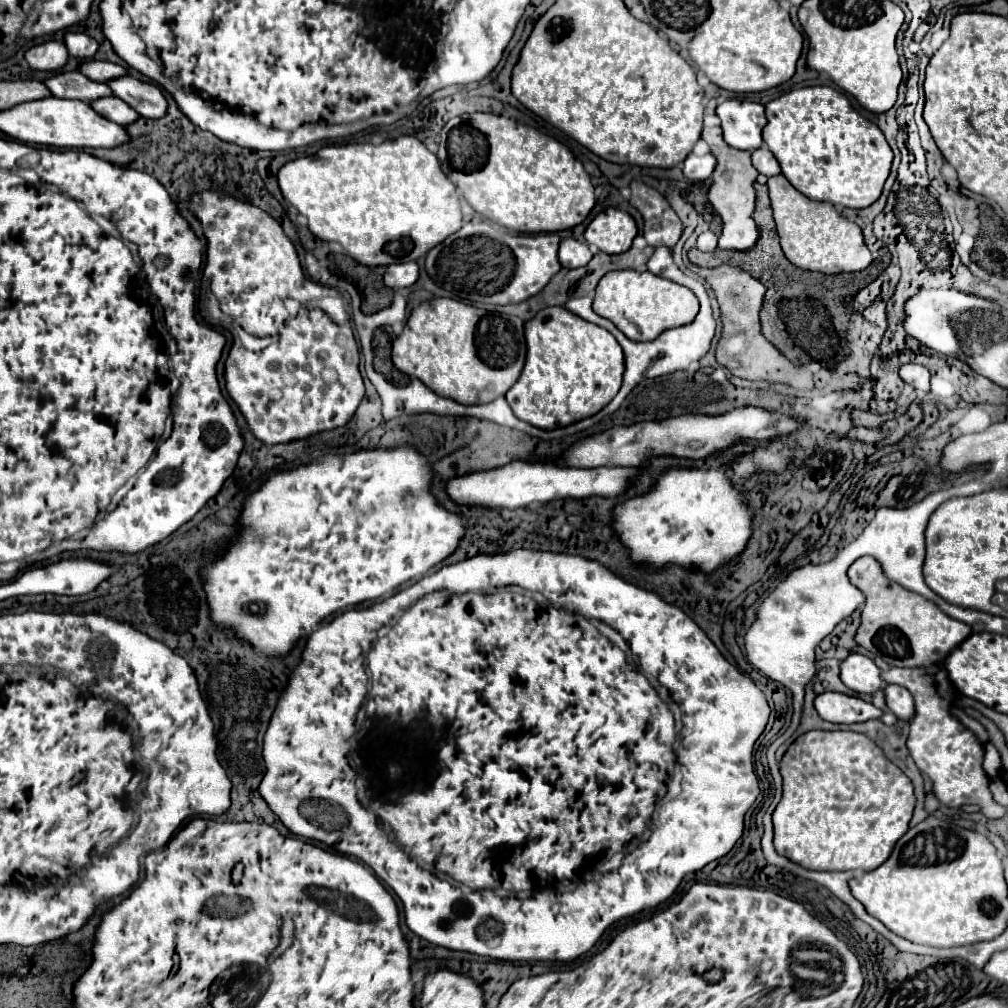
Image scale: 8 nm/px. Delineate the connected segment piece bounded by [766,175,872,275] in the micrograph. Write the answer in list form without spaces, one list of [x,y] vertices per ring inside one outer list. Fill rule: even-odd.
[[[774,175],[768,179],[768,193],[772,201],[776,231],[780,235],[780,245],[790,263],[806,271],[818,271],[826,275],[862,271],[872,263],[872,253],[864,245],[862,231],[856,223],[846,221],[830,203],[810,201],[800,191],[796,191],[784,175]]]

